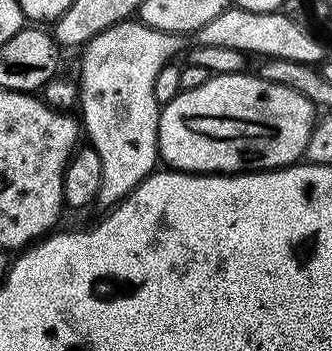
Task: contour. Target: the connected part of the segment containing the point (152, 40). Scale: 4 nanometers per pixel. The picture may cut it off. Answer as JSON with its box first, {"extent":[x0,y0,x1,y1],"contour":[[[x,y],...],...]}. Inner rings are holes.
{"extent":[77,17,184,209],"contour":[[[132,17],[130,19],[123,19],[119,23],[114,23],[111,27],[107,27],[104,31],[98,31],[96,35],[89,40],[88,43],[82,48],[81,54],[83,54],[83,60],[79,63],[79,79],[77,78],[77,92],[78,92],[78,100],[77,100],[77,107],[83,110],[83,117],[81,116],[81,127],[82,130],[85,132],[85,139],[86,142],[93,148],[93,150],[97,153],[97,157],[101,157],[101,189],[99,190],[99,198],[97,200],[98,206],[103,206],[103,209],[110,209],[115,207],[124,197],[133,189],[137,189],[137,185],[141,181],[145,181],[148,179],[150,175],[156,170],[157,164],[160,162],[159,158],[159,112],[161,110],[161,104],[157,101],[157,97],[153,93],[153,81],[157,81],[157,73],[161,73],[161,69],[167,63],[172,62],[176,58],[175,54],[178,53],[179,50],[182,49],[184,41],[178,34],[171,34],[167,31],[162,31],[161,29],[151,28],[149,25],[140,22],[138,18]]]}

